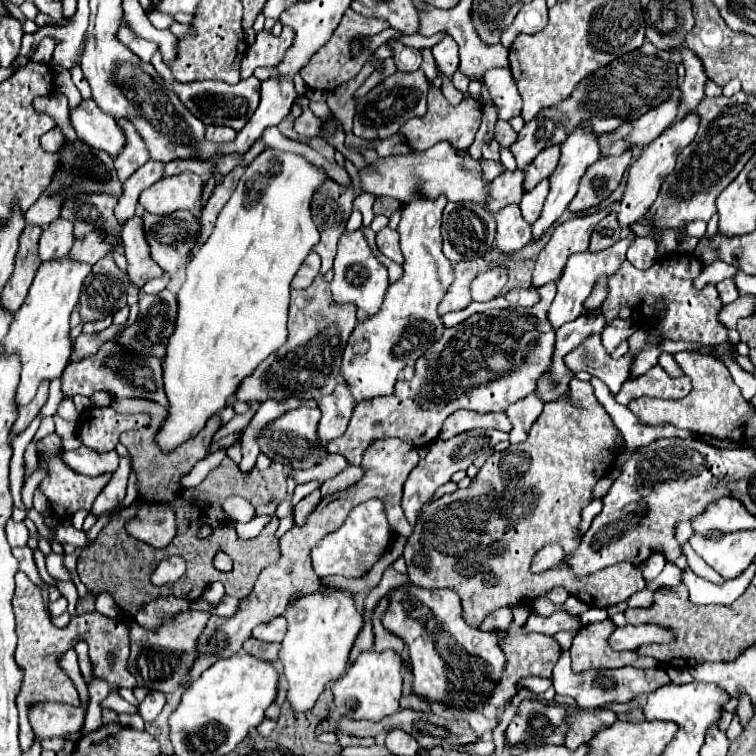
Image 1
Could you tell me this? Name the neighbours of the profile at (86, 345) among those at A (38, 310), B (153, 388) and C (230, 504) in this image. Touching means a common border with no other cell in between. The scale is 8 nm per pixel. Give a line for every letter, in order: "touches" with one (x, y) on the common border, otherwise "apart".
A: touches (71, 352)
B: touches (95, 353)
C: apart

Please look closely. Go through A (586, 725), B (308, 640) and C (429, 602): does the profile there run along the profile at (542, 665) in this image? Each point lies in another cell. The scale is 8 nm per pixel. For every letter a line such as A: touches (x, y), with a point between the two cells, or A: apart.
A: apart
B: apart
C: touches (504, 665)

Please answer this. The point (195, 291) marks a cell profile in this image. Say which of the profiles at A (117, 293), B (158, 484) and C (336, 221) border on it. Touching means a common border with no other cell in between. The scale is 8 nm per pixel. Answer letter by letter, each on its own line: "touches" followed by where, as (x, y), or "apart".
A: apart
B: touches (179, 443)
C: touches (310, 214)

